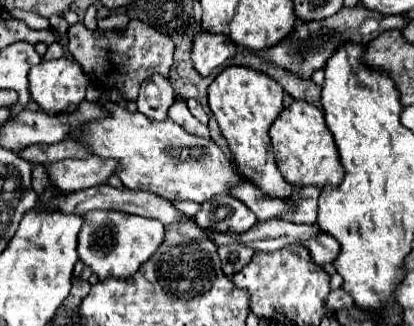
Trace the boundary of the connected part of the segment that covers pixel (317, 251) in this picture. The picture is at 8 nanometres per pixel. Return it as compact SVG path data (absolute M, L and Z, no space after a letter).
M319 232L313 240L305 240L301 244L315 258L315 264L317 266L323 266L323 264L333 262L337 258L337 254L339 254L339 244L331 236L327 236L325 232Z

